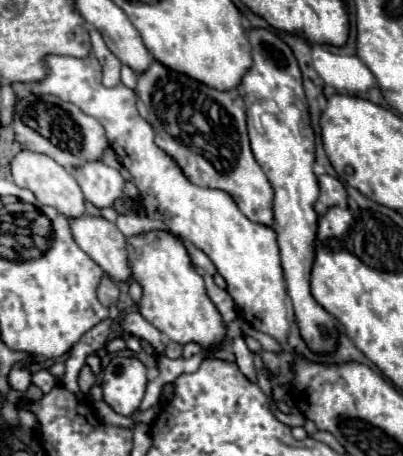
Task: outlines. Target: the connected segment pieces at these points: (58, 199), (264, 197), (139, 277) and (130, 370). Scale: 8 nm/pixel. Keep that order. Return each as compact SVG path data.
M22 149L12 159L12 181L18 187L30 189L36 195L40 205L50 205L50 207L58 209L66 217L80 217L80 215L84 215L84 195L82 195L76 179L72 177L72 173L68 173L62 165L58 165L48 155Z
M152 61L150 69L138 77L136 95L138 113L152 125L156 145L174 157L194 185L230 193L238 209L250 221L272 227L274 191L250 151L244 101L236 89L218 91L184 73L164 67L160 61Z
M148 231L134 235L126 241L132 279L142 287L142 299L138 303L140 315L148 319L158 331L176 343L200 343L210 347L222 341L226 327L214 303L208 299L204 279L196 273L184 243L170 231Z
M114 357L104 369L104 401L118 415L132 415L146 391L146 367L134 357Z

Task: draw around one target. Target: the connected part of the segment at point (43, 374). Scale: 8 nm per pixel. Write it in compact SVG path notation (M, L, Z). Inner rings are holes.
M41 369L32 374L32 383L34 385L38 385L38 387L44 393L44 389L50 389L52 385L55 386L55 378L48 369Z

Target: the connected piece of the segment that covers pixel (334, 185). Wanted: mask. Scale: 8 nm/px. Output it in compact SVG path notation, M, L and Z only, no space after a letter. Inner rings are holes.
M318 175L318 185L320 185L320 197L314 203L314 211L318 215L322 215L328 207L340 205L340 207L348 207L346 203L346 189L344 185L330 175Z

